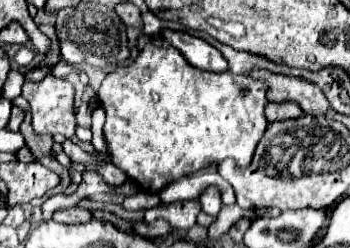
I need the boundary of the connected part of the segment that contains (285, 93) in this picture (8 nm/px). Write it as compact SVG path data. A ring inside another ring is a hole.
M252 68L248 72L254 78L266 80L270 84L268 88L268 100L270 102L284 102L284 100L296 100L300 108L306 114L312 116L324 116L330 110L330 104L322 90L314 86L312 82L306 82L302 76L286 76L286 74L274 74L266 72L262 68Z

